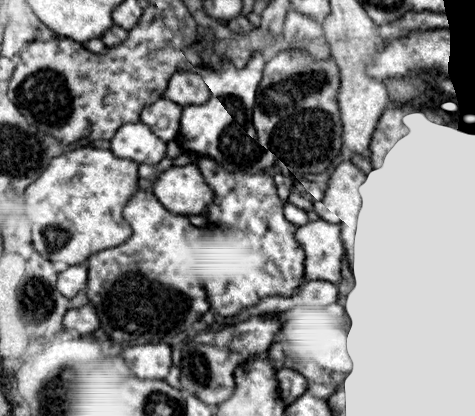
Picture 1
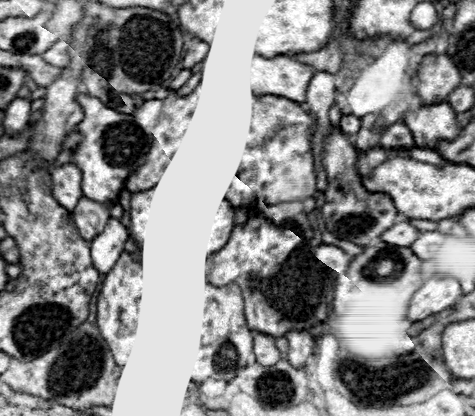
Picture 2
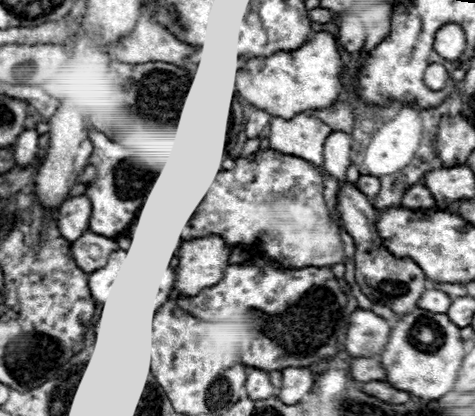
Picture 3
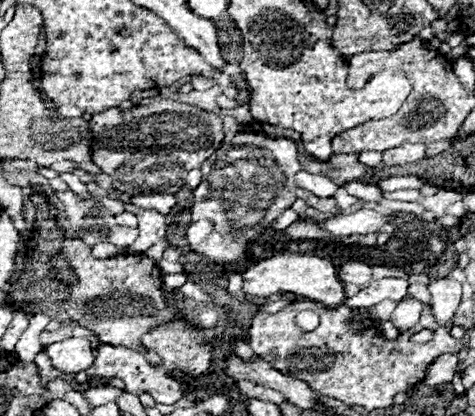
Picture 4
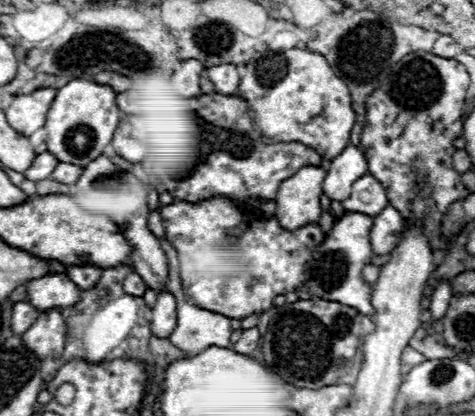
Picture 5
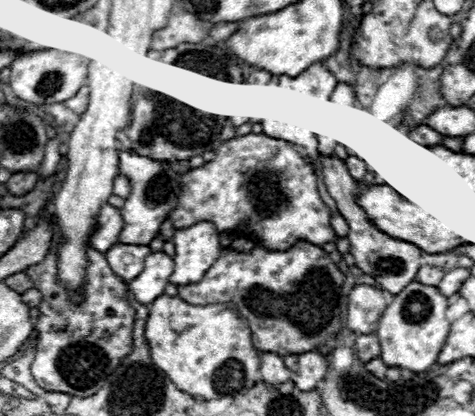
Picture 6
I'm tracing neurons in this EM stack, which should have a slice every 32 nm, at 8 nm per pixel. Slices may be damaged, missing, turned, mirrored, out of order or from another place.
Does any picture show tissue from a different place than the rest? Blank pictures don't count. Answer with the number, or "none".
4

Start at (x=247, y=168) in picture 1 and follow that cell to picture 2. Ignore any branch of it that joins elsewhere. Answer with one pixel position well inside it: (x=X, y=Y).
(x=114, y=145)

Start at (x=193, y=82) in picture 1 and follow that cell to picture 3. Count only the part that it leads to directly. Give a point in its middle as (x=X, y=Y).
(x=75, y=216)

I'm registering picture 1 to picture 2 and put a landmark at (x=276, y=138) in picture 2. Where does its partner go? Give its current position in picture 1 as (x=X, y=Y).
(x=263, y=260)

